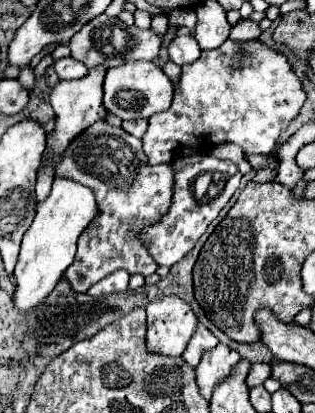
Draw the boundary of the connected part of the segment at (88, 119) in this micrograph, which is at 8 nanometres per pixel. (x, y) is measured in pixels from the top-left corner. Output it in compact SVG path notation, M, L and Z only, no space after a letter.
M91 69L87 77L83 77L79 81L59 81L57 87L51 91L51 105L53 105L57 117L55 117L53 131L47 133L47 149L43 153L43 159L41 159L41 165L37 171L35 193L37 193L39 203L51 191L51 183L55 177L55 165L61 161L63 151L71 145L71 141L79 133L83 133L83 129L87 129L89 125L93 125L95 121L99 121L107 115L107 109L103 107L103 77L105 77L105 69Z

